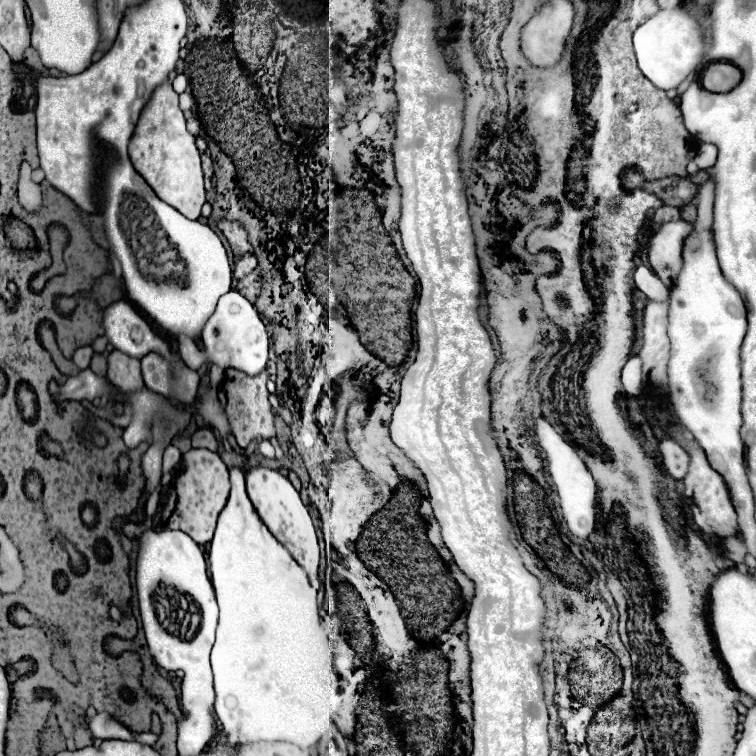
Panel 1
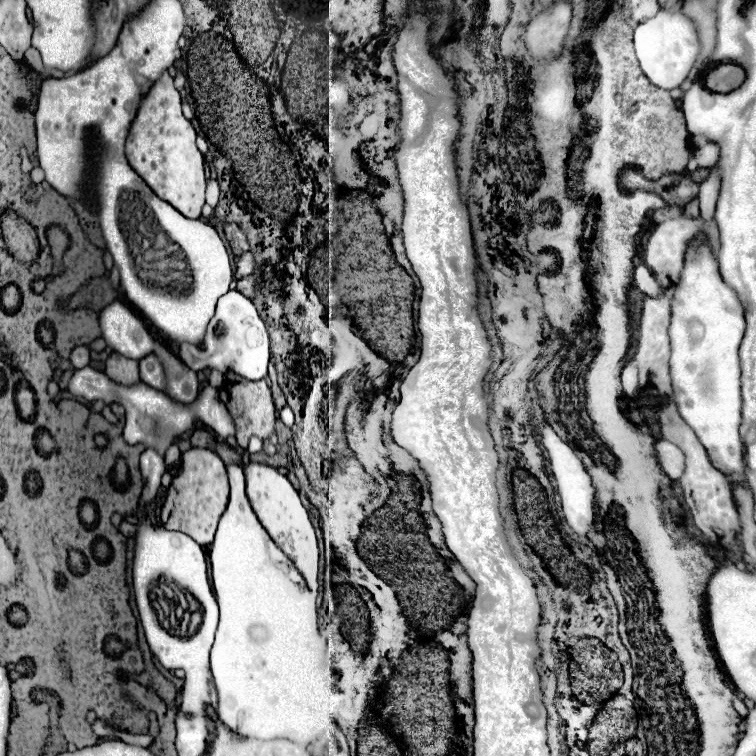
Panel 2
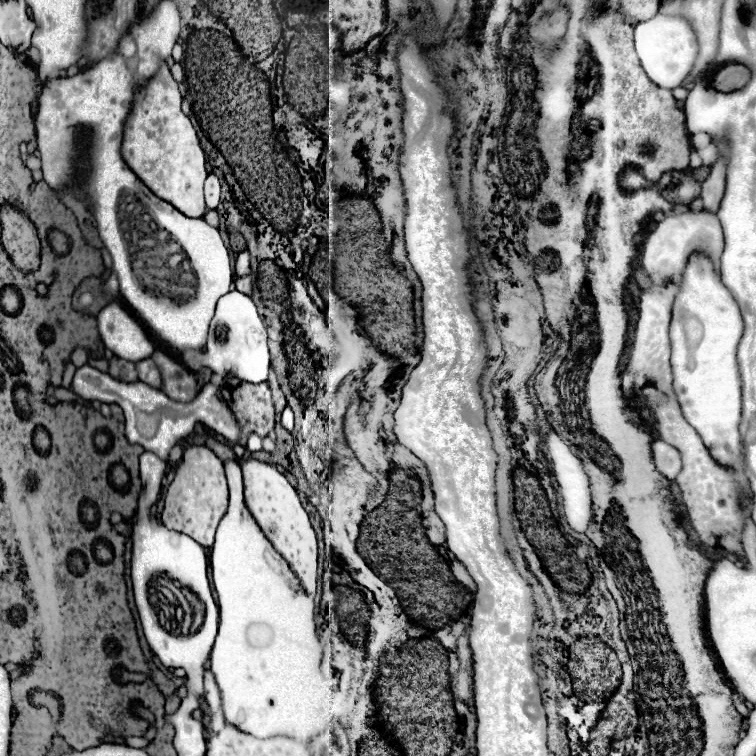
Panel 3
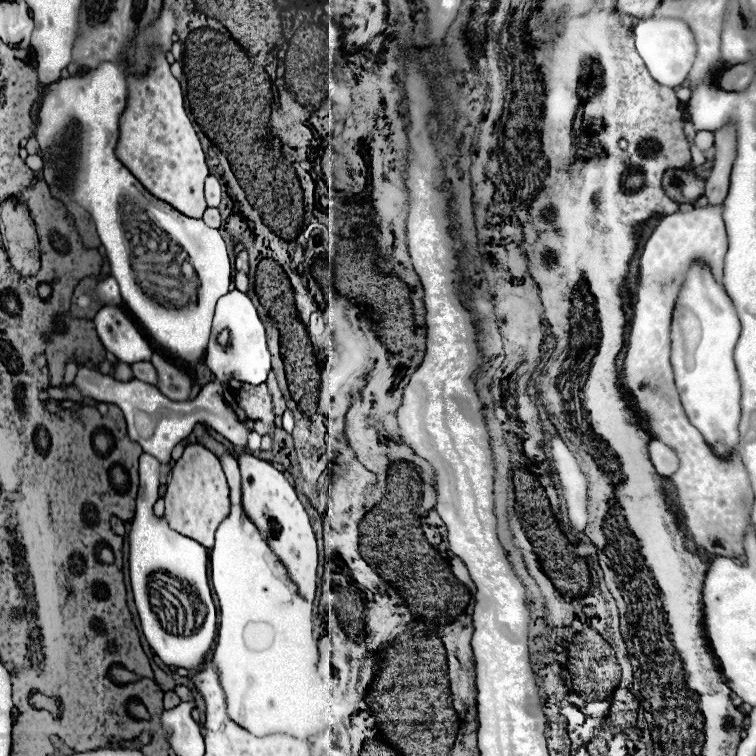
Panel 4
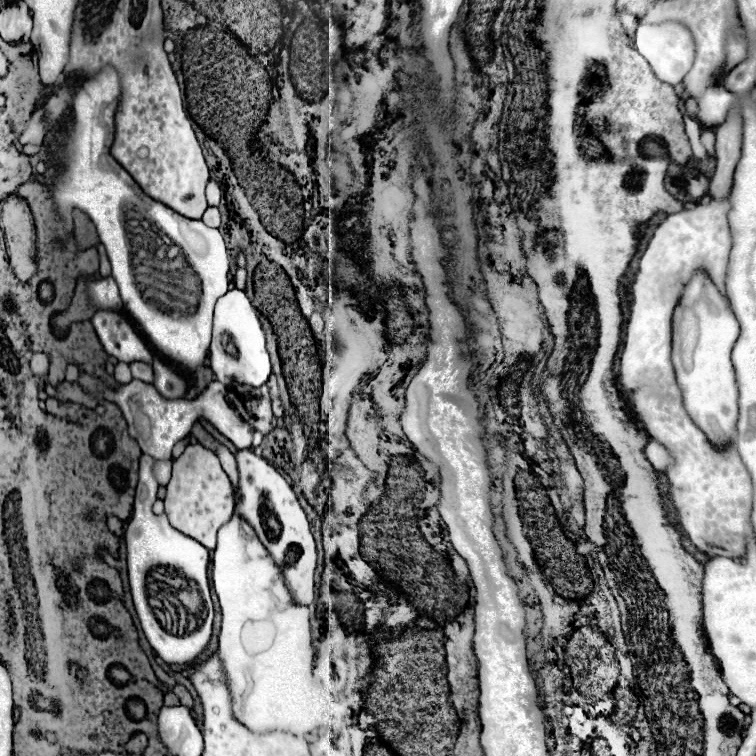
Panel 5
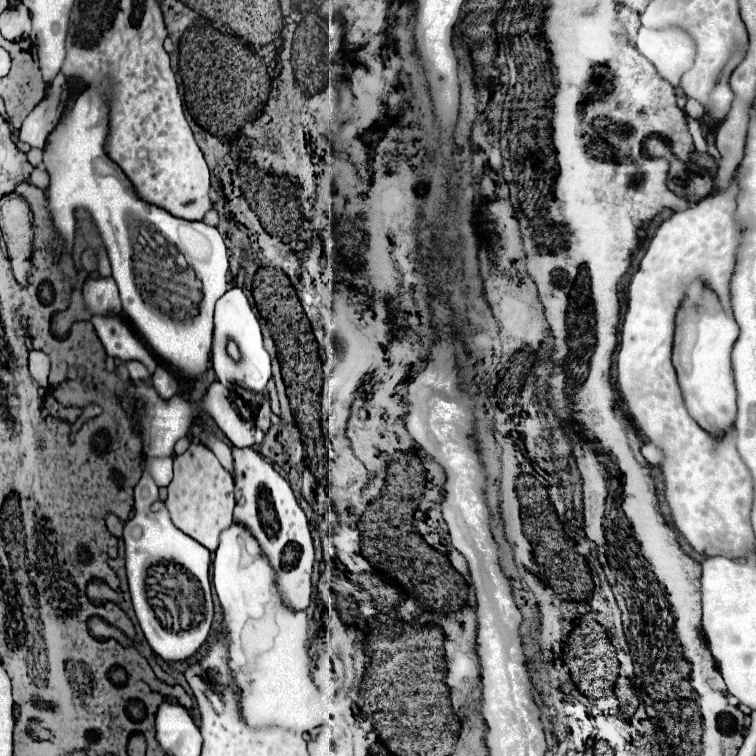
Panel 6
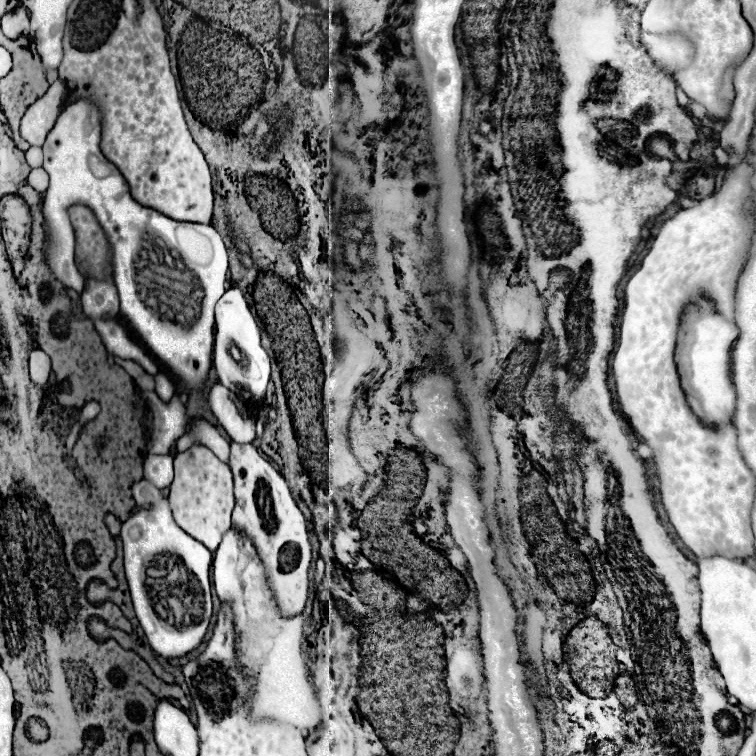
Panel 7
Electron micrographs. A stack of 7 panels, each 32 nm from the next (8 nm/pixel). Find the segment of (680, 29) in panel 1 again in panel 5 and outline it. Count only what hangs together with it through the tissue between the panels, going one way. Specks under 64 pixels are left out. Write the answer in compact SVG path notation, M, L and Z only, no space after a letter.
M640 22L636 28L636 48L650 64L654 76L670 86L676 86L684 80L684 74L692 68L696 46L692 34L680 22L660 22L660 24L644 24Z

